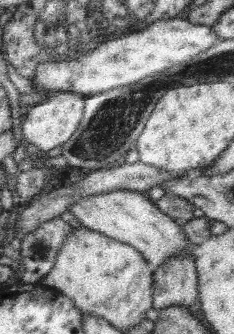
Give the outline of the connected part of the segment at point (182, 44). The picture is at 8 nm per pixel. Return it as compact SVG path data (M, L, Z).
M183 17L155 20L146 28L128 33L128 36L108 40L82 56L37 64L31 76L31 84L38 93L58 90L77 93L85 98L111 88L125 87L130 83L142 81L169 66L200 56L218 41L209 26L192 24Z

